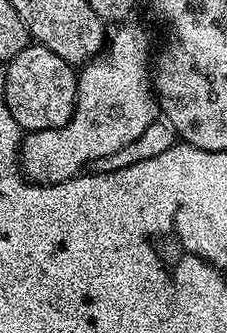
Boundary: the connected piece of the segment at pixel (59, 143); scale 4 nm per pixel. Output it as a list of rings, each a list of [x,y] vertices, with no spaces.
[[[132,22],[119,25],[111,33],[106,53],[89,60],[79,69],[76,77],[76,109],[70,123],[54,130],[29,132],[23,137],[19,150],[19,171],[32,183],[57,184],[63,180],[72,180],[81,175],[94,160],[106,158],[134,142],[148,126],[158,120],[154,76],[150,71],[150,57],[154,47],[148,41],[147,34],[134,25]]]

